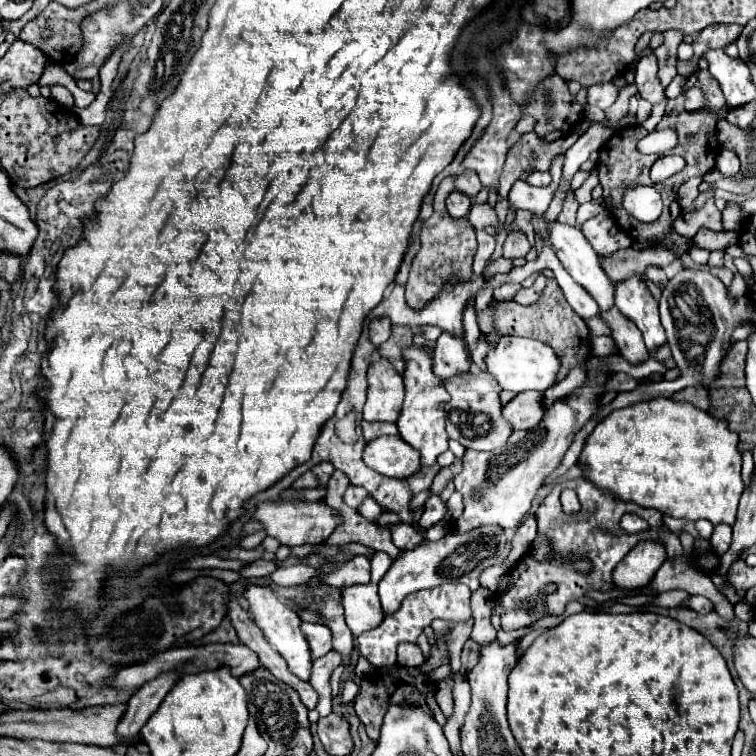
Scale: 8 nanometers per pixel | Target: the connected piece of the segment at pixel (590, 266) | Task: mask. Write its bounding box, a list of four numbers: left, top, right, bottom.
[532,214,616,312]

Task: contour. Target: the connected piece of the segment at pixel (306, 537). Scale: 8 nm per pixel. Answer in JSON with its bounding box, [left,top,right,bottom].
[256,502,342,546]

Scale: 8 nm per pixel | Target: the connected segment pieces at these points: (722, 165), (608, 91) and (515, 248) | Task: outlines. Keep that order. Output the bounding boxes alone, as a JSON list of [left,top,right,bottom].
[[716,150,740,176],[588,82,618,110],[504,232,530,252]]

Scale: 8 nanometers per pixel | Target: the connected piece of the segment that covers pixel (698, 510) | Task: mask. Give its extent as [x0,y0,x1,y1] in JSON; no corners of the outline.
[580,398,744,526]

